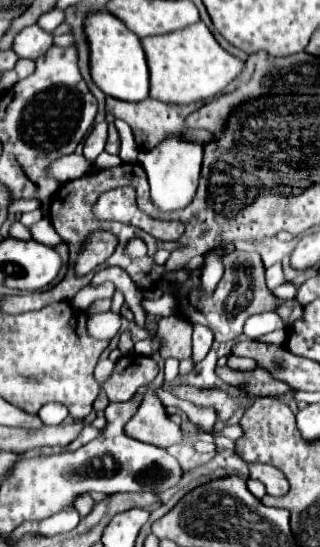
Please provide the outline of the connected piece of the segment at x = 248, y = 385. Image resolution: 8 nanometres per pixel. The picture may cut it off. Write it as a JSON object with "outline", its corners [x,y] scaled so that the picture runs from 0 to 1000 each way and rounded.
{"outline":[[[709,667],[678,669],[675,684],[716,704],[747,704],[766,707],[766,715],[778,722],[859,722],[878,733],[897,737],[919,757],[931,755],[928,735],[916,729],[916,715],[903,715],[903,707],[878,697],[853,697],[853,689],[841,689],[841,682],[828,682],[822,675],[797,675],[784,682],[753,682],[753,678],[722,678]]]}

